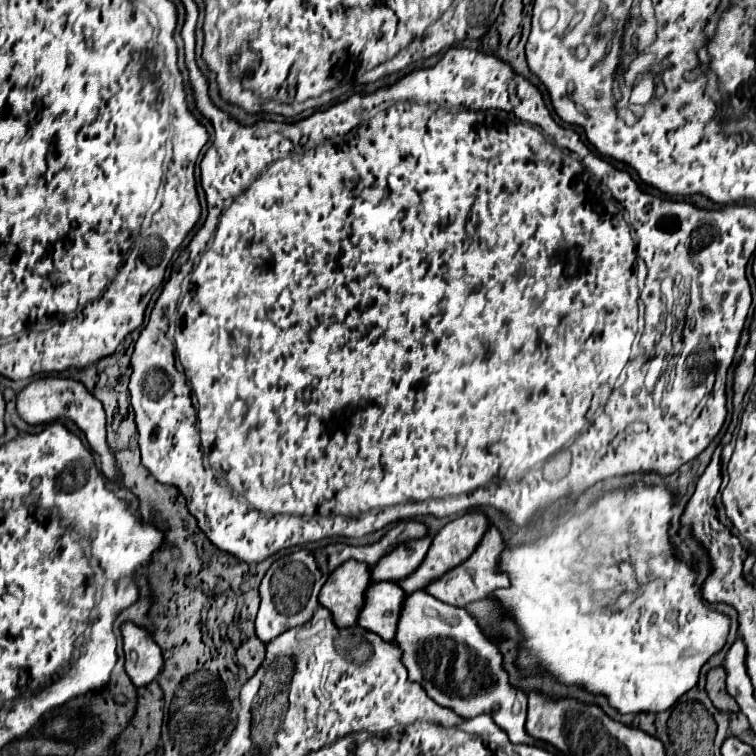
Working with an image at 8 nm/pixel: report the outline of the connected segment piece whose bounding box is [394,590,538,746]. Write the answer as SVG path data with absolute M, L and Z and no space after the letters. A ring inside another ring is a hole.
M422 590L408 594L400 610L394 644L402 650L400 660L408 670L408 678L424 686L434 702L464 718L488 714L508 734L512 744L538 746L524 730L526 694L508 684L498 648L484 638L476 620L464 608L444 604Z

